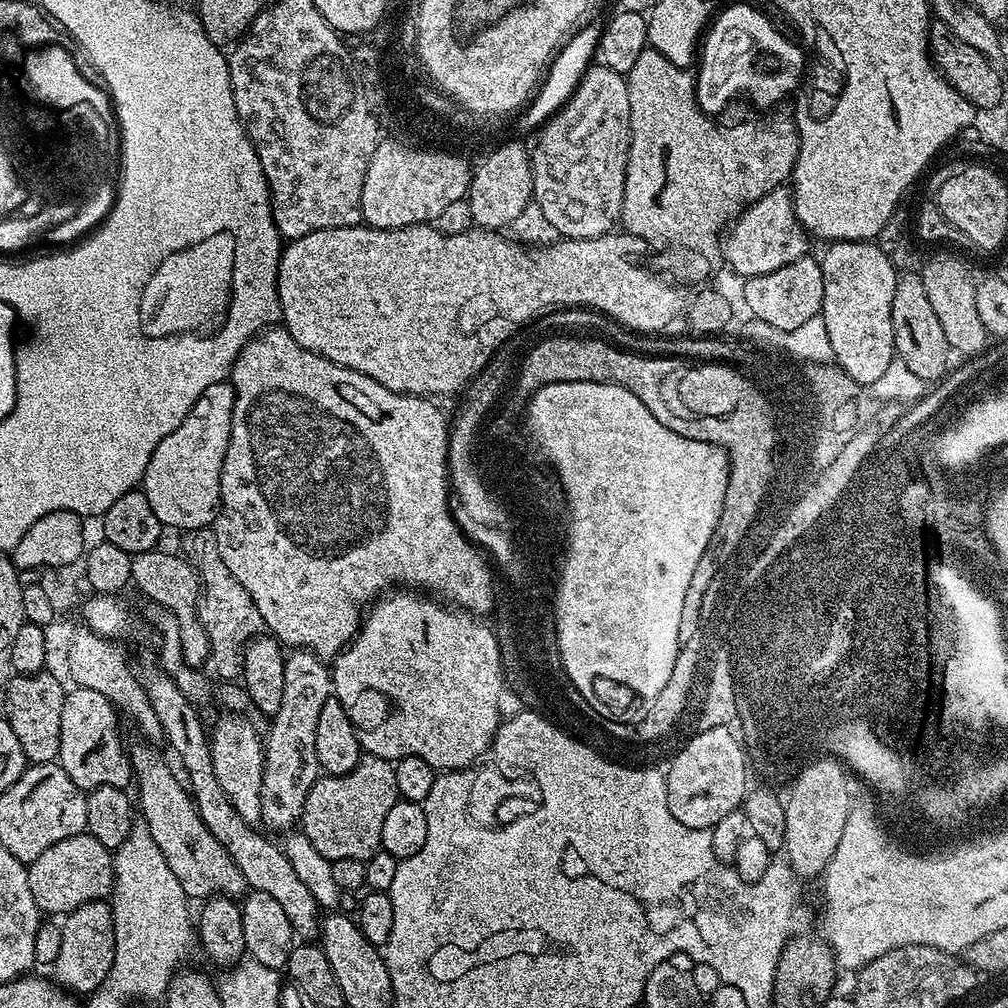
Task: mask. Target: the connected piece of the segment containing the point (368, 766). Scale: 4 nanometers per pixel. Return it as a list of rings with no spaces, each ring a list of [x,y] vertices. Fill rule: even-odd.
[[[364,754],[354,770],[341,776],[321,775],[310,786],[298,824],[322,858],[330,861],[358,858],[367,862],[375,852],[381,851],[382,825],[390,806],[398,799],[401,794],[393,761]]]

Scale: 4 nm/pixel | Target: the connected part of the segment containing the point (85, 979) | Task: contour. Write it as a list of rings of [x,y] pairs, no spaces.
[[[91,900],[89,904],[78,906],[73,912],[67,913],[63,920],[64,925],[60,928],[60,945],[56,948],[56,961],[52,964],[51,975],[55,983],[73,994],[94,993],[102,986],[102,982],[108,977],[108,971],[114,966],[114,918],[111,903]]]

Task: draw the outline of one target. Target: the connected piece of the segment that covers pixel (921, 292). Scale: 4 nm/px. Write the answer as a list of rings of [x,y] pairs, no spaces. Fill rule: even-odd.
[[[913,270],[897,275],[892,321],[894,322],[896,356],[906,362],[907,369],[927,382],[943,380],[950,368],[950,363],[948,364],[950,349],[946,342],[946,333],[942,331],[942,325],[938,323],[938,318],[930,306],[926,286],[922,286],[919,271]]]

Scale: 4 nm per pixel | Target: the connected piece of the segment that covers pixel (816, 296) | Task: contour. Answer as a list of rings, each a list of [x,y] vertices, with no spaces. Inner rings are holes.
[[[811,255],[803,256],[798,262],[790,262],[790,266],[782,266],[782,270],[774,270],[770,274],[758,274],[747,277],[744,284],[744,304],[752,311],[756,320],[769,324],[777,333],[792,331],[801,326],[802,322],[821,315],[824,306],[824,283],[819,259]]]

